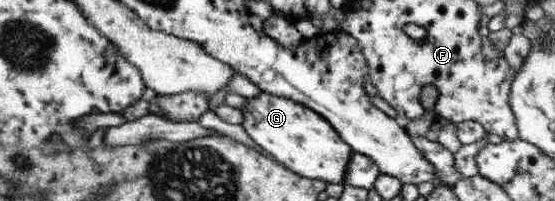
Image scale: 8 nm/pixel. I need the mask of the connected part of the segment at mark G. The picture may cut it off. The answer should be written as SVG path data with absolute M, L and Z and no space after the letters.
M263 91L248 98L247 104L240 109L243 110L241 126L249 138L273 155L281 166L303 178L345 185L342 179L353 151L318 112L287 97Z

